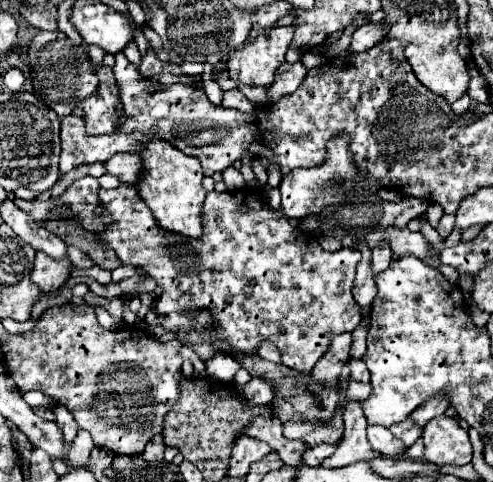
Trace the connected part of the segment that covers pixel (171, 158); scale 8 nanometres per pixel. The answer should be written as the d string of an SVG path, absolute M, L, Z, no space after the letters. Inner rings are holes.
M161 138L149 140L141 152L141 158L143 172L137 180L137 188L147 206L153 210L157 222L165 226L165 230L173 230L183 236L201 236L201 208L207 192L201 186L203 172L199 160L183 154L179 148Z

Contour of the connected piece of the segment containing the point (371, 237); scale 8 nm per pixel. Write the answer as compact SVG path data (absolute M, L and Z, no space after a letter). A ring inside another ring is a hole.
M389 228L383 232L369 232L365 236L367 246L373 250L377 246L389 246L393 256L417 256L421 260L427 262L427 250L431 248L431 244L423 238L421 232L411 232L407 228L397 230L397 228Z

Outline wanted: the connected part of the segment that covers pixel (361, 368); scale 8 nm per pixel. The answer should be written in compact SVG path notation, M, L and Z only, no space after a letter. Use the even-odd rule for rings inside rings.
M351 358L347 364L349 364L349 370L351 370L351 380L363 382L363 384L367 384L367 382L369 382L369 370L367 370L367 366L365 366L365 362L363 362L363 360Z

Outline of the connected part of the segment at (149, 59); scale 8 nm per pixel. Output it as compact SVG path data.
M149 46L149 50L141 56L139 72L143 76L159 76L159 74L179 74L179 66L171 62L161 62L155 48Z

